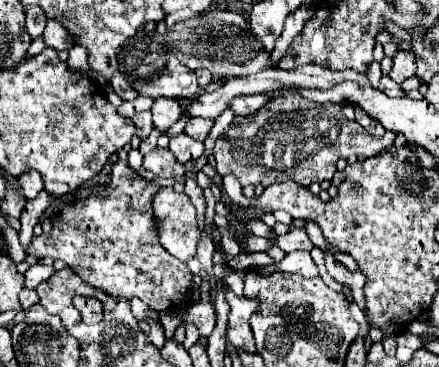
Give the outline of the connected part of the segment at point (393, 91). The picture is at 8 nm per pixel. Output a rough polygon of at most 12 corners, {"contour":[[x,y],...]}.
{"contour":[[382,76],[380,90],[388,96],[404,96],[400,84],[390,76]]}

